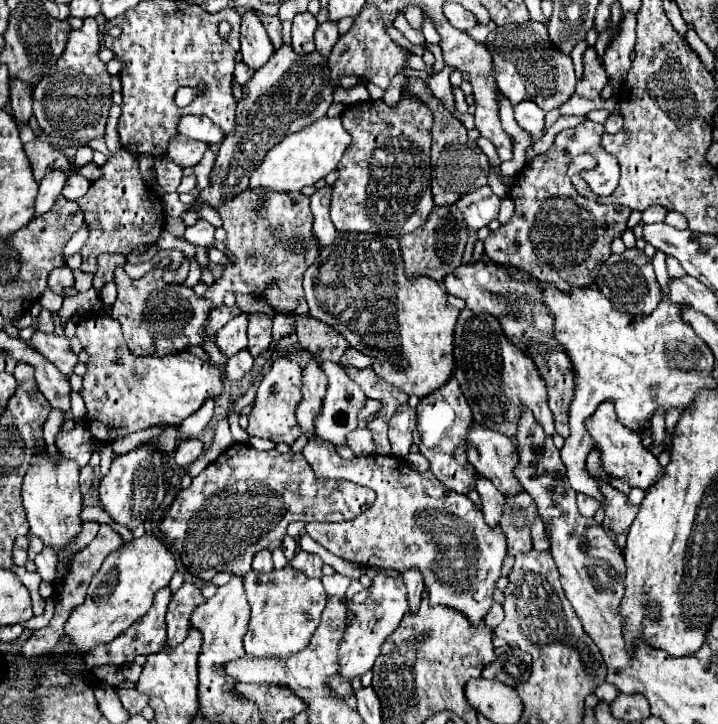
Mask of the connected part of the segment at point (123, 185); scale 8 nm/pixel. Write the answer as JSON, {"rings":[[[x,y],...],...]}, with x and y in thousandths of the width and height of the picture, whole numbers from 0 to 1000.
{"rings":[[[167,204],[145,229],[139,229],[142,243],[128,251],[120,271],[109,276],[109,285],[117,293],[117,309],[123,312],[123,331],[114,340],[114,373],[134,373],[134,354],[142,348],[167,348],[178,351],[187,345],[187,337],[214,337],[226,318],[226,276],[201,254],[192,218]]]}

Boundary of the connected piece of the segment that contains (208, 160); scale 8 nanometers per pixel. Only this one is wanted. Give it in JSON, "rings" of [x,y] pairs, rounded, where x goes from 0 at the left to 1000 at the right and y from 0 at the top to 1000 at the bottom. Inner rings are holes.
{"rings":[[[290,204],[287,213],[284,213],[284,218],[281,218],[270,232],[256,232],[256,240],[262,243],[262,240],[270,238],[273,251],[276,251],[273,257],[276,257],[279,262],[284,262],[284,260],[290,260],[290,254],[292,254],[292,238],[295,238],[295,232],[298,232],[298,224],[301,224],[301,213]]]}

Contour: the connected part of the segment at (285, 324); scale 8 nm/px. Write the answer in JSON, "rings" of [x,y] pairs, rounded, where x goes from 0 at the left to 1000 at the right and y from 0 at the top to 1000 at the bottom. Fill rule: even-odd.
{"rings":[[[396,434],[382,436],[382,470],[393,467],[393,464],[398,464],[404,459],[409,459],[409,442],[412,439],[407,439],[401,434],[398,434],[398,439],[396,439]]]}

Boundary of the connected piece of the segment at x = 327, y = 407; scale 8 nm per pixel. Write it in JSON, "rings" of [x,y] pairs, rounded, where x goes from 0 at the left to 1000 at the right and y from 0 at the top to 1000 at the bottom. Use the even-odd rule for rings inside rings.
{"rings":[[[448,500],[448,511],[457,519],[457,541],[451,547],[448,566],[437,583],[437,599],[454,610],[462,610],[465,616],[482,616],[482,602],[485,597],[499,591],[499,569],[510,558],[510,544],[504,536],[485,522],[476,506],[462,503],[462,500]]]}

